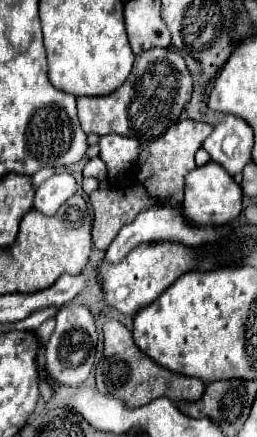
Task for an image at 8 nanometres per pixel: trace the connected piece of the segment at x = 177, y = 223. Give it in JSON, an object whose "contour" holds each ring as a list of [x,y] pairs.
{"contour":[[[150,207],[150,209],[142,211],[142,213],[138,213],[138,217],[136,217],[130,225],[122,227],[122,231],[118,233],[118,237],[116,237],[116,239],[110,243],[110,247],[106,249],[102,263],[104,263],[104,261],[110,263],[110,265],[120,263],[120,261],[126,259],[126,255],[128,255],[134,247],[138,247],[140,243],[178,241],[178,243],[184,243],[184,245],[188,245],[188,247],[198,247],[198,245],[212,243],[212,241],[216,241],[216,239],[220,239],[220,237],[226,237],[226,235],[228,235],[228,229],[226,229],[226,227],[212,227],[212,225],[210,225],[210,227],[194,227],[194,225],[190,225],[190,223],[184,219],[184,215],[182,215],[180,209]]]}

